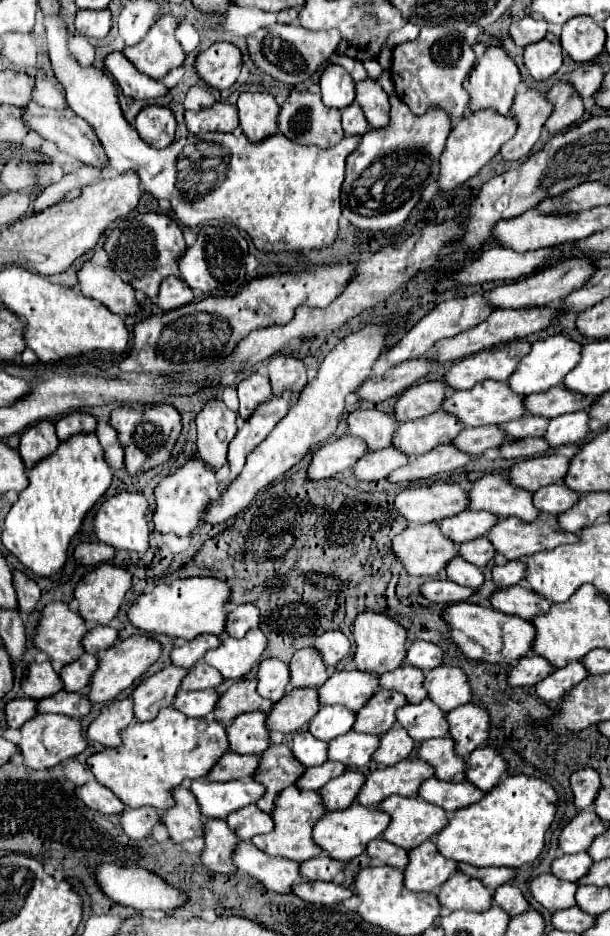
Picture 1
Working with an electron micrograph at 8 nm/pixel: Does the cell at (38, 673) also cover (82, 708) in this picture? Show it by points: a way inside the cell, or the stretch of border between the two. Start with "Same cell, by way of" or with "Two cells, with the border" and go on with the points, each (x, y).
Two cells, with the border (37, 701), (47, 698), (48, 696), (53, 696), (54, 694), (56, 694), (56, 692), (62, 691), (63, 689)

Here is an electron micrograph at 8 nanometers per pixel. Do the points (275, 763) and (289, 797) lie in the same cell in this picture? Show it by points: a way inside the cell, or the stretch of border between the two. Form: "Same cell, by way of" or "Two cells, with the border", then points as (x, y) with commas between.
Two cells, with the border (271, 813), (274, 807), (275, 799), (278, 797), (278, 794), (282, 790), (284, 790), (284, 788), (287, 788), (291, 785), (295, 785)

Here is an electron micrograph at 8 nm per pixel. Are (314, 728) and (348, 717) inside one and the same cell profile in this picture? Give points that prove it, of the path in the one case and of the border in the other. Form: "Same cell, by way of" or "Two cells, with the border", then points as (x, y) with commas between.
Same cell, by way of (314, 724), (324, 727)

